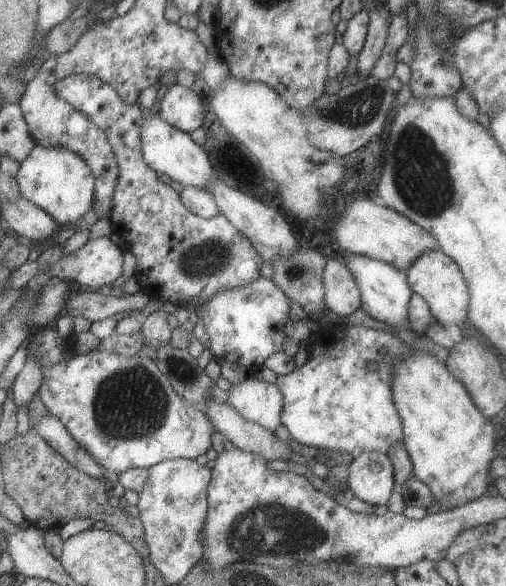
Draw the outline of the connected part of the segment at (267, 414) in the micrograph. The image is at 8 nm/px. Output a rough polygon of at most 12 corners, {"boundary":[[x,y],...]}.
{"boundary":[[246,375],[225,403],[272,433],[282,394],[275,382]]}

